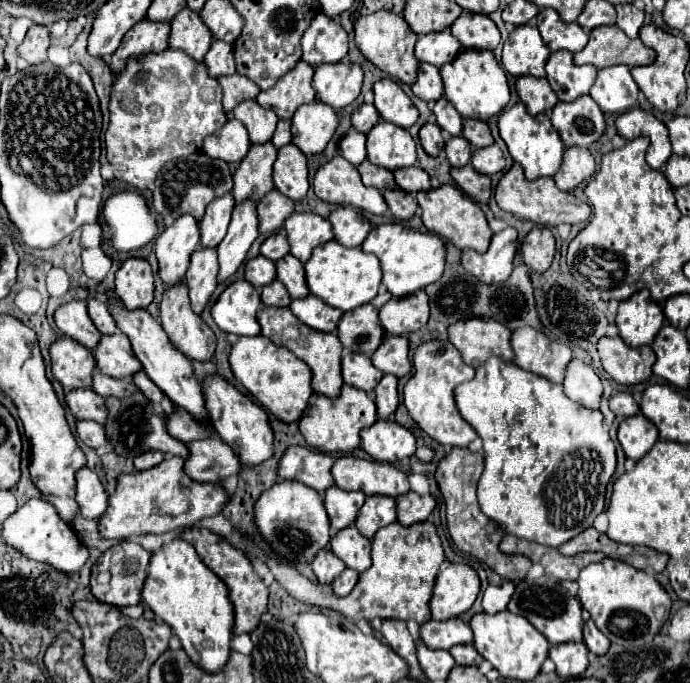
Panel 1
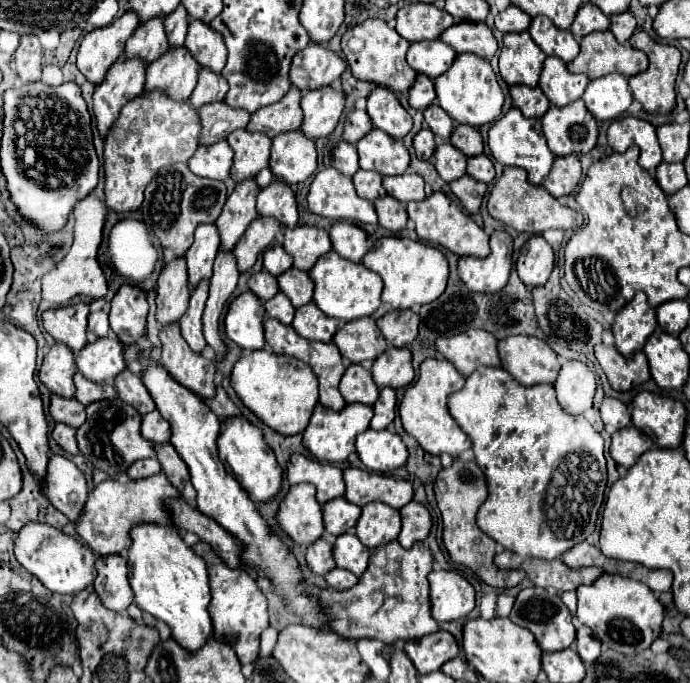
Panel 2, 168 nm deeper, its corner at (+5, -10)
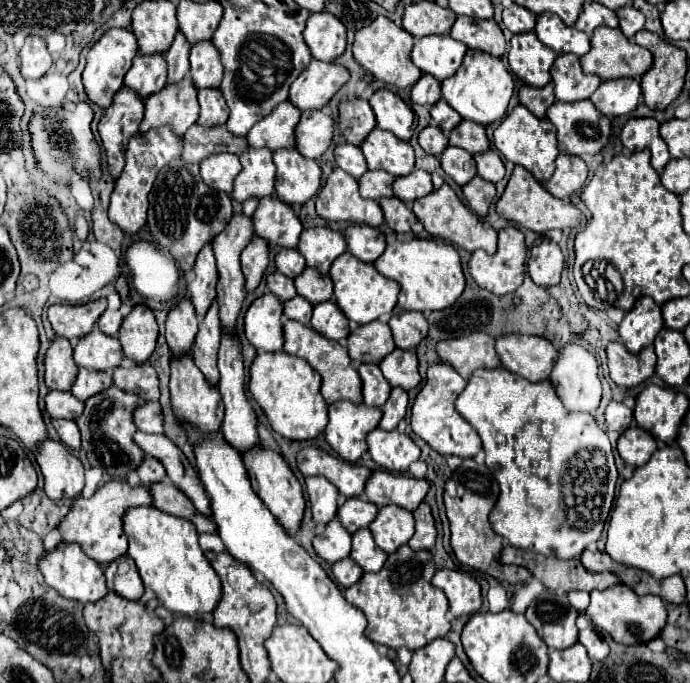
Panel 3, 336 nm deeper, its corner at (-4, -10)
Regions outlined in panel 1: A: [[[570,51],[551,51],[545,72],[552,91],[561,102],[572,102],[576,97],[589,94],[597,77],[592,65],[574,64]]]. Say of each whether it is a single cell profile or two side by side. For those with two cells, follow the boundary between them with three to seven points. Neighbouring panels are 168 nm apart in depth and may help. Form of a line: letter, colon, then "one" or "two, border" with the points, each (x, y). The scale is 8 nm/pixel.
A: one

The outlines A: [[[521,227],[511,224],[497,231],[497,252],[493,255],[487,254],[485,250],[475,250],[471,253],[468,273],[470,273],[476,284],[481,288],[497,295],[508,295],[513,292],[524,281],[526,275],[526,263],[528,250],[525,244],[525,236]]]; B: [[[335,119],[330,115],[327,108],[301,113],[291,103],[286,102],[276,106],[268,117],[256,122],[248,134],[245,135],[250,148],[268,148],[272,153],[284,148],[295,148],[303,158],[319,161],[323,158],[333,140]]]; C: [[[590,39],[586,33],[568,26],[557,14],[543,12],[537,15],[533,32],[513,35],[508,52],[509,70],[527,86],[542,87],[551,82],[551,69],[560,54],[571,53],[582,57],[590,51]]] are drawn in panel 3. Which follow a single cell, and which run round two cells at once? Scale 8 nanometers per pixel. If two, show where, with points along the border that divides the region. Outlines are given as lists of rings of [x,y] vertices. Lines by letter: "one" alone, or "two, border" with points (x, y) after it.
A: one
B: two, border (301, 113), (293, 130), (295, 146)
C: two, border (533, 30), (535, 35), (558, 55)

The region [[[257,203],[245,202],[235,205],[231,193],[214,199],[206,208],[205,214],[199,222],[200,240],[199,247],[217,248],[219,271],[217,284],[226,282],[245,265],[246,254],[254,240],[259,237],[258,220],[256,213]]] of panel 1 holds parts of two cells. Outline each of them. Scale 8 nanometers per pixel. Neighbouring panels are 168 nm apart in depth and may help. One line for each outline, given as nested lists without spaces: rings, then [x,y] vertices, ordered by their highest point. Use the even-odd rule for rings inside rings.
[[[231,193],[214,199],[206,208],[205,214],[199,222],[199,247],[217,248],[226,236],[235,203]]]
[[[251,202],[235,205],[226,236],[217,247],[217,284],[226,282],[245,265],[246,254],[259,237],[256,205]]]

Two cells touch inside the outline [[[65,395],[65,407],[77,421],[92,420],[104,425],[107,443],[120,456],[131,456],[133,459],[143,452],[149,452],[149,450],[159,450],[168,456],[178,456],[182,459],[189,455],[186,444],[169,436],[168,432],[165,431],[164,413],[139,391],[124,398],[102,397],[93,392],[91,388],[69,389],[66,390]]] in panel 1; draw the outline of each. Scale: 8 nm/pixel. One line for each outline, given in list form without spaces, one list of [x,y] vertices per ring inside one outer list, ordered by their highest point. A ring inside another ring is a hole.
[[[91,388],[66,390],[64,400],[66,409],[76,420],[92,420],[104,425],[107,408],[104,397],[93,392]]]
[[[137,391],[132,396],[124,398],[105,396],[104,402],[107,408],[104,421],[105,439],[116,454],[131,456],[132,459],[149,450],[159,450],[168,456],[178,456],[182,459],[189,455],[186,444],[169,436],[165,431],[164,413],[141,392]]]

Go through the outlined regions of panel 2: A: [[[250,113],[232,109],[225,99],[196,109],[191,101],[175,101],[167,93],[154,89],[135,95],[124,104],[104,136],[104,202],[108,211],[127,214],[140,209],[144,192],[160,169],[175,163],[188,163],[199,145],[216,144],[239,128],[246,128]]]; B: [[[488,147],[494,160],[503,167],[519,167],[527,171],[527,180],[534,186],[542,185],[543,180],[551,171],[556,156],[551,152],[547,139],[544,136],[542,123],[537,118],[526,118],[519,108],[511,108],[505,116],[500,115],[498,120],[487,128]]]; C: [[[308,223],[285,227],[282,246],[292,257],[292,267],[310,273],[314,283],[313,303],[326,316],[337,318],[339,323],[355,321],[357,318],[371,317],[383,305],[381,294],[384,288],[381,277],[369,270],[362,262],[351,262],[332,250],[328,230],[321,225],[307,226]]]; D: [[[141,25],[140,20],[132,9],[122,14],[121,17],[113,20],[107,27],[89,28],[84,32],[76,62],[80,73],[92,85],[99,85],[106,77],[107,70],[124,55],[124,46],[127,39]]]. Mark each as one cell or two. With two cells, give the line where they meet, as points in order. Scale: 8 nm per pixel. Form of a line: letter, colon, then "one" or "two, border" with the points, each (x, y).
A: two, border (198, 109), (201, 126), (200, 144)
B: one
C: two, border (331, 250), (329, 249), (325, 252), (312, 265), (309, 270), (310, 272)
D: one

